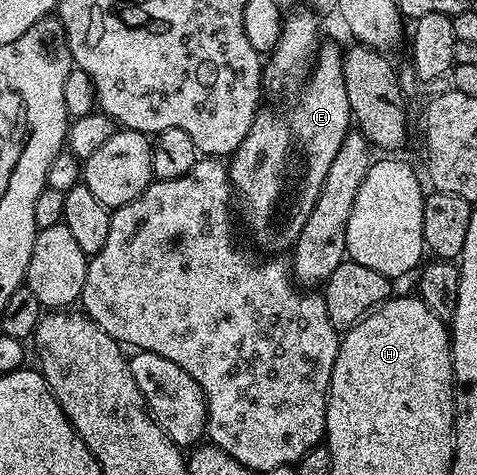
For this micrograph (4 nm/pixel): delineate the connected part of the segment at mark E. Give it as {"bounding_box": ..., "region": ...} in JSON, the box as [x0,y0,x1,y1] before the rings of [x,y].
{"bounding_box":[228,45,352,252],"region":[[[319,45],[316,51],[316,57],[310,67],[308,77],[305,79],[304,85],[297,91],[294,106],[290,106],[287,110],[282,110],[277,114],[274,110],[259,109],[257,115],[252,120],[252,126],[248,128],[248,136],[244,136],[244,140],[240,144],[240,148],[236,148],[232,157],[228,162],[230,172],[230,185],[233,193],[242,201],[242,214],[246,217],[246,222],[250,225],[250,230],[254,233],[254,238],[258,241],[258,246],[262,252],[282,252],[278,250],[289,251],[293,247],[294,241],[300,236],[300,228],[304,228],[304,224],[308,221],[308,215],[312,213],[312,208],[316,208],[316,196],[320,196],[320,188],[324,188],[324,176],[328,176],[328,168],[332,168],[332,160],[336,160],[336,152],[340,150],[340,144],[346,139],[346,135],[352,130],[352,115],[350,113],[350,105],[348,104],[348,92],[344,92],[344,72],[342,71],[342,55],[343,47]]]}

